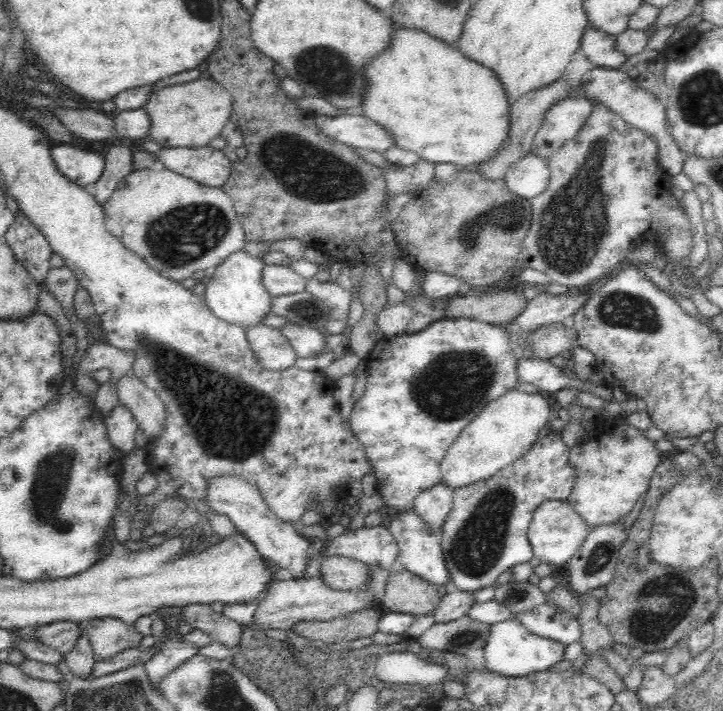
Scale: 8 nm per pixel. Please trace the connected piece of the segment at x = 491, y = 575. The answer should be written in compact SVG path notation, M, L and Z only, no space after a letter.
M550 432L538 437L530 450L502 471L489 476L486 480L453 489L453 506L442 524L441 547L443 560L450 577L451 589L460 589L472 593L484 586L495 584L502 572L517 564L525 563L534 557L528 531L534 511L545 500L568 500L574 488L577 472L570 463L570 449L562 435Z

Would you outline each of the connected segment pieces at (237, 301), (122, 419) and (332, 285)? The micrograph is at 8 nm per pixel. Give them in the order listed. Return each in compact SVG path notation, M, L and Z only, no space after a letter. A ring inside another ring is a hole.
M240 250L212 268L212 274L204 285L204 301L217 318L243 328L261 325L262 318L269 314L270 293L262 286L262 263L259 258Z
M119 403L103 419L112 449L120 451L121 458L130 456L132 451L138 448L135 444L135 434L139 428L130 410Z
M315 277L306 282L304 291L308 296L312 295L323 301L325 310L332 313L332 322L325 330L326 335L340 334L347 324L351 291L346 291L337 282L321 282Z

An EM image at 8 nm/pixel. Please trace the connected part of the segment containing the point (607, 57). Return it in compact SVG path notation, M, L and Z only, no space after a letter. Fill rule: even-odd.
M591 25L583 32L580 48L596 67L621 68L627 59L616 48L614 36Z

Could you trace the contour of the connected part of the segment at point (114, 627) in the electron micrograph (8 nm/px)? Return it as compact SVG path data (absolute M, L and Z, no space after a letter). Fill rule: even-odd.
M112 617L92 619L86 622L86 627L96 661L110 659L124 649L138 647L143 637L135 625L127 625Z

